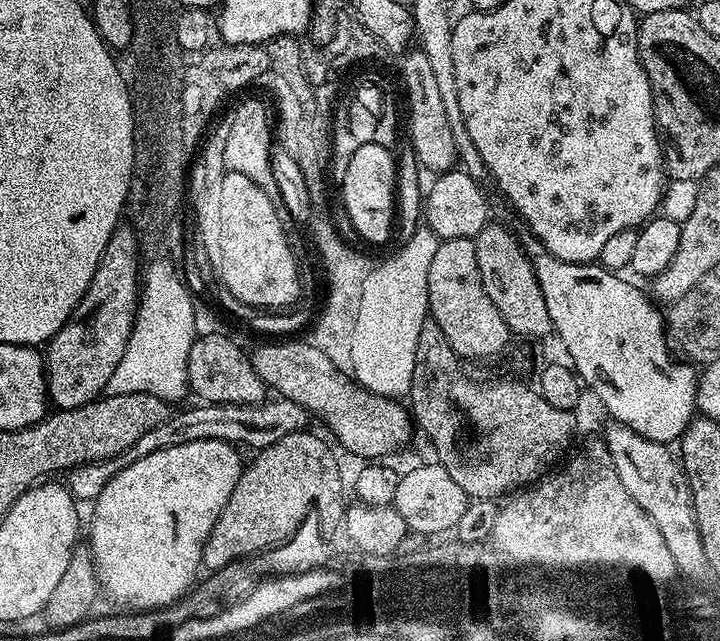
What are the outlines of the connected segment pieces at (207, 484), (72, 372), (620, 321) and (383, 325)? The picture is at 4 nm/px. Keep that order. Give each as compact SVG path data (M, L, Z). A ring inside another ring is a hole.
M199 440L198 442L186 442L182 446L170 446L166 450L154 450L154 454L146 454L146 458L138 458L138 462L130 462L130 466L121 469L120 472L110 478L102 487L100 493L94 499L92 508L92 525L87 525L86 544L91 549L92 559L95 561L96 579L99 587L113 600L113 605L123 606L128 610L143 610L145 608L161 608L163 604L174 602L183 596L192 587L197 579L196 571L201 571L204 558L204 544L208 541L210 530L214 530L214 522L218 522L218 514L230 502L230 494L234 494L234 486L238 486L238 478L242 471L237 445L228 444L225 440Z
M117 227L94 270L94 278L90 278L86 294L82 294L68 321L48 341L48 399L57 409L91 404L104 392L106 382L110 382L110 374L114 374L114 366L122 362L122 354L126 350L140 303L140 246L141 241L131 227Z
M524 234L519 237L519 241L532 263L538 286L542 286L542 298L546 298L546 310L550 310L552 331L557 337L560 335L560 340L568 351L567 359L580 377L583 387L587 391L589 388L600 399L601 406L609 412L613 421L625 424L642 438L667 446L679 441L698 412L698 372L697 369L692 369L695 367L691 363L672 357L673 349L666 335L666 320L653 297L645 289L644 293L630 281L623 280L623 275L608 271L599 263L575 264L559 260L546 250L546 246L542 246L536 236Z
M428 227L420 229L397 250L385 255L389 262L364 287L360 320L357 320L353 359L353 377L360 387L379 396L404 398L411 390L414 373L414 356L424 320L428 314L428 279L434 250L441 239Z

